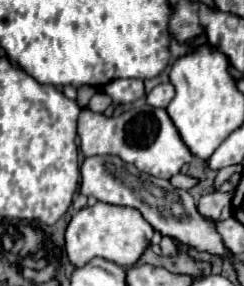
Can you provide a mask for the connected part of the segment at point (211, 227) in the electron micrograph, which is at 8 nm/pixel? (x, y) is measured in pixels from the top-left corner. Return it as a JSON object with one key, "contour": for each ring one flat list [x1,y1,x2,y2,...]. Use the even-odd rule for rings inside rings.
{"contour":[[119,156,85,158,81,164,81,190,79,192,85,196,95,196,97,200,107,202,107,204,137,208,145,216,145,220,161,234,177,238,179,242,191,248,207,250,211,254,223,256,223,240,215,230,217,222,207,220,197,212,197,206,187,190,177,190,169,184,169,180,161,180,145,172,139,172,133,164,123,162]]}

